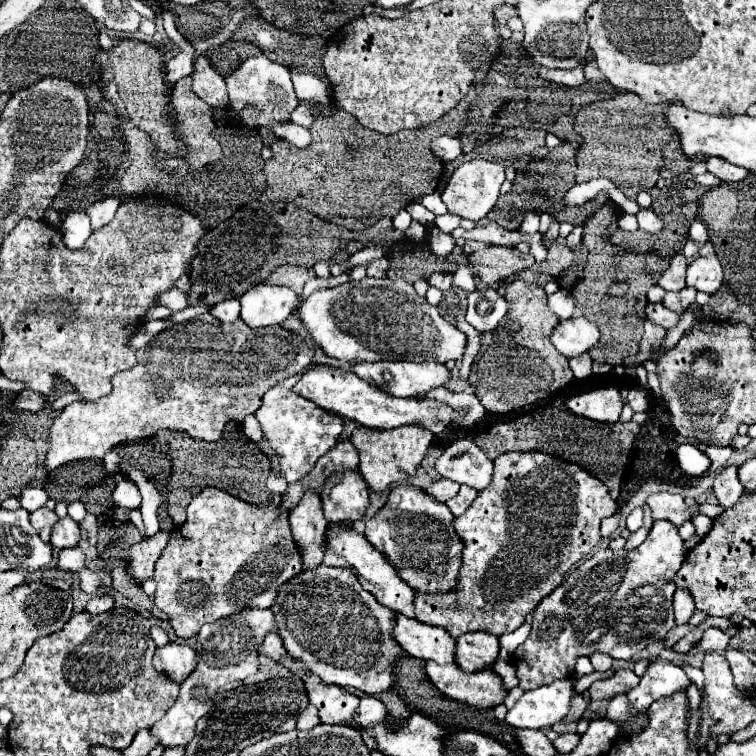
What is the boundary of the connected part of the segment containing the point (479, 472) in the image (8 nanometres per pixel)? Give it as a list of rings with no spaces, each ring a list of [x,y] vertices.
[[[469,438],[451,442],[445,454],[437,460],[435,468],[443,478],[467,484],[477,492],[485,490],[493,476],[493,462]]]

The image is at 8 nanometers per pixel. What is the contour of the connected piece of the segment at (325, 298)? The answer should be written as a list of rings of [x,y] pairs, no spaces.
[[[363,278],[361,282],[347,282],[335,288],[317,290],[311,298],[305,298],[299,316],[313,340],[323,348],[323,352],[339,362],[379,362],[379,360],[407,360],[407,362],[439,362],[459,360],[465,352],[467,336],[451,326],[435,306],[431,306],[425,298],[417,296],[415,288],[405,280],[389,280],[389,278]]]

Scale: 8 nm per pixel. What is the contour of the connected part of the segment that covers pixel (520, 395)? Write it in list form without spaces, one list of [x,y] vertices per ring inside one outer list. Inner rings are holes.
[[[517,278],[507,286],[505,298],[509,302],[509,312],[493,332],[487,332],[481,336],[481,350],[471,366],[471,376],[469,376],[475,396],[481,400],[485,410],[499,412],[499,414],[533,404],[545,396],[551,396],[563,390],[569,382],[573,382],[573,372],[569,368],[569,362],[555,350],[555,346],[549,340],[551,332],[559,324],[559,318],[553,312],[549,312],[547,294],[543,292],[543,288],[529,286],[527,282],[523,282],[523,278]]]

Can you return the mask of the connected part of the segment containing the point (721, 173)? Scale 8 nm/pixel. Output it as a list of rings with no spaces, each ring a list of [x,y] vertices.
[[[709,158],[707,160],[707,170],[711,174],[715,174],[717,178],[721,178],[723,182],[729,182],[729,184],[731,182],[741,182],[747,176],[747,170],[745,168],[733,166],[733,164],[729,164],[729,162],[721,160],[721,158]]]

